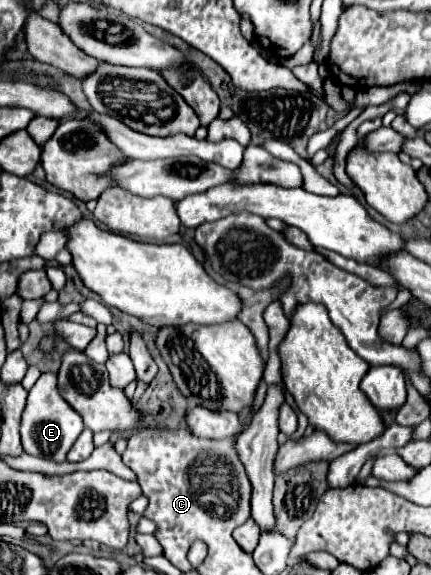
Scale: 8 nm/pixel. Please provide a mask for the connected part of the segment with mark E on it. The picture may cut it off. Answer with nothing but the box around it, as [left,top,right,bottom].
[21,372,83,462]

